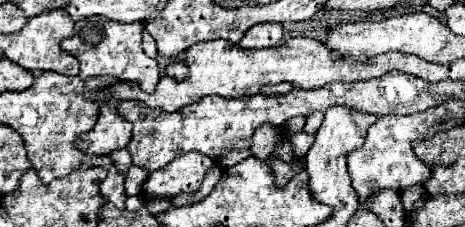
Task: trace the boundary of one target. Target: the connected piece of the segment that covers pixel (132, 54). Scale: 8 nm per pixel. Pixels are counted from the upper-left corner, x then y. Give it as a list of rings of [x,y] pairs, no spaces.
[[[88,18],[76,22],[74,36],[62,40],[62,48],[80,60],[80,78],[90,76],[114,76],[128,82],[138,82],[144,92],[154,92],[160,80],[160,66],[154,58],[146,56],[142,50],[142,24],[140,22],[114,22],[108,18]]]

